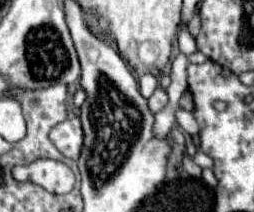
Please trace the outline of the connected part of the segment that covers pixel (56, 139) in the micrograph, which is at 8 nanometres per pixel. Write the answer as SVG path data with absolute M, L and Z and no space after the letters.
M69 118L51 130L51 140L67 158L77 160L83 146L83 130L79 118Z

